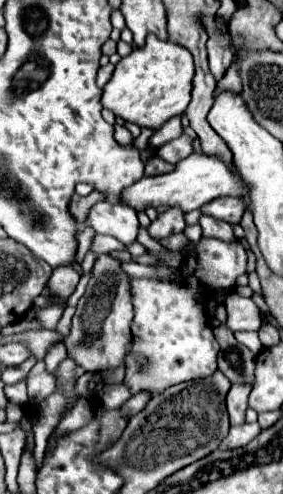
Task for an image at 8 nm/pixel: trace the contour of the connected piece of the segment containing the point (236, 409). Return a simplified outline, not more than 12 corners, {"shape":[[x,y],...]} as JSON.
{"shape":[[231,385],[227,411],[231,425],[245,423],[249,385]]}

